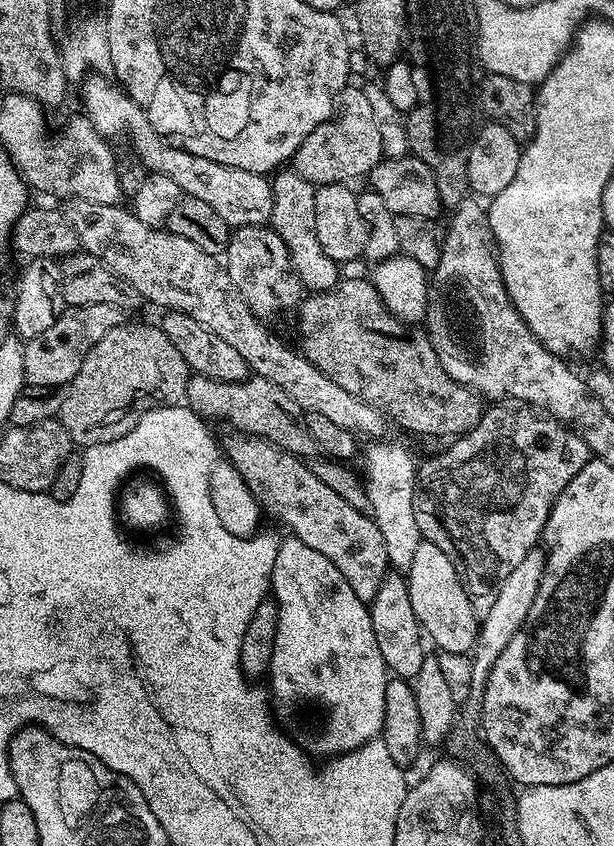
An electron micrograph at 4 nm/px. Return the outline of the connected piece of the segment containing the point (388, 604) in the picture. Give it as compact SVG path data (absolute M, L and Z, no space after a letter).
M392 570L385 575L378 586L376 596L370 601L372 625L376 631L376 641L389 673L400 678L415 678L418 670L422 670L422 662L426 655L424 636L420 620L414 614L414 606L410 606L408 585L399 571Z

